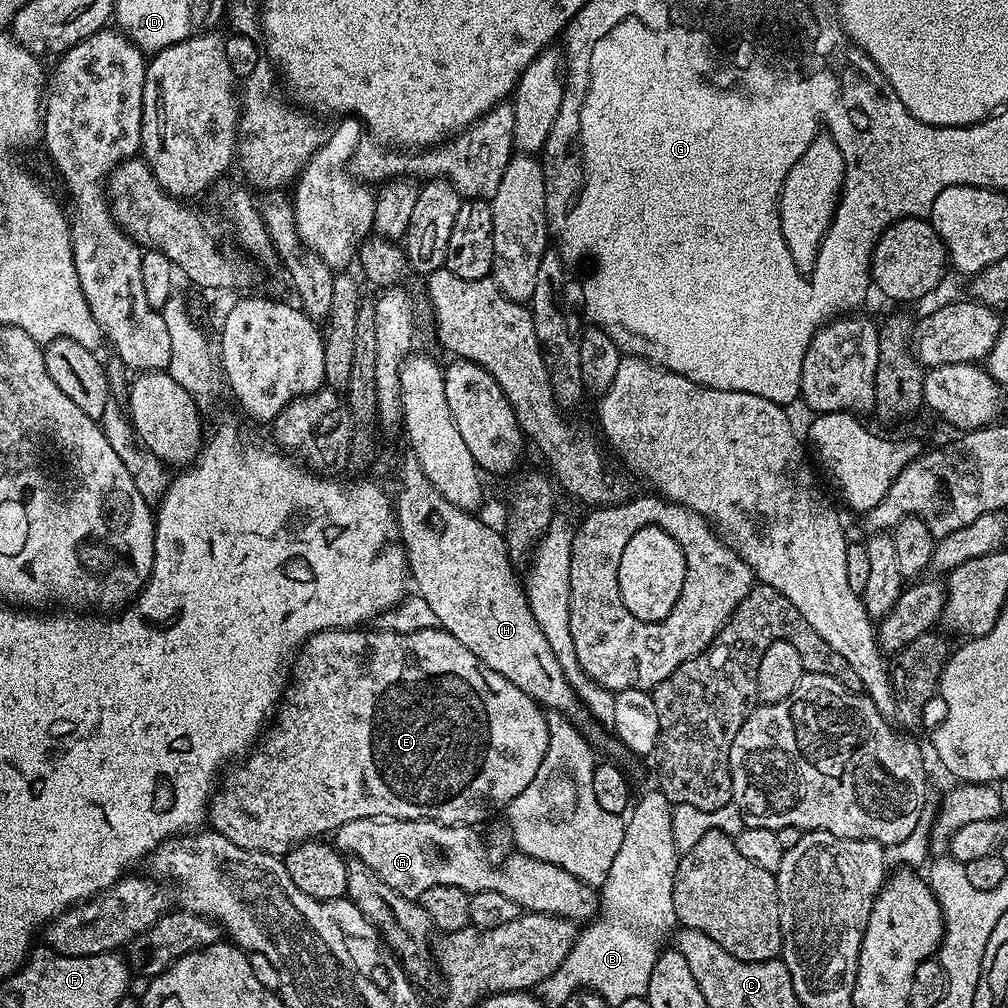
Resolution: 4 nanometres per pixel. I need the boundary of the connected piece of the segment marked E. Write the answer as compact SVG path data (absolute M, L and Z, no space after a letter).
M433 626L416 628L413 632L391 632L388 628L372 627L326 628L322 632L312 633L300 645L290 668L290 683L283 689L270 727L247 759L232 766L237 768L229 767L223 773L222 783L210 800L211 815L216 815L215 827L235 844L279 855L317 834L324 834L320 832L335 833L344 823L353 822L354 819L383 817L451 823L476 822L483 812L491 808L503 809L511 800L518 798L518 794L522 794L522 790L526 790L526 786L530 786L538 774L548 749L550 720L544 717L543 710L536 705L539 703L525 689L517 686L514 680L508 680L502 674L490 670L490 666L486 666L460 637L445 628Z

